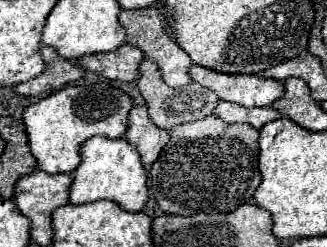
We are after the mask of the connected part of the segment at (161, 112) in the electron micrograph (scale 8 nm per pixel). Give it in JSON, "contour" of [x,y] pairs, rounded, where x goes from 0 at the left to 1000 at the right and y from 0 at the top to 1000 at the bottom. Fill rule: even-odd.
{"contour":[[[440,243],[428,251],[428,316],[422,316],[422,364],[434,381],[434,397],[446,405],[446,429],[453,429],[453,470],[465,478],[465,494],[502,526],[520,526],[544,502],[563,502],[563,494],[587,494],[587,486],[612,486],[624,470],[642,470],[661,437],[661,413],[667,413],[667,389],[654,372],[642,372],[636,356],[587,332],[575,348],[557,348],[557,356],[520,356],[495,332],[489,316],[489,291],[483,275],[459,251],[459,243]]]}

